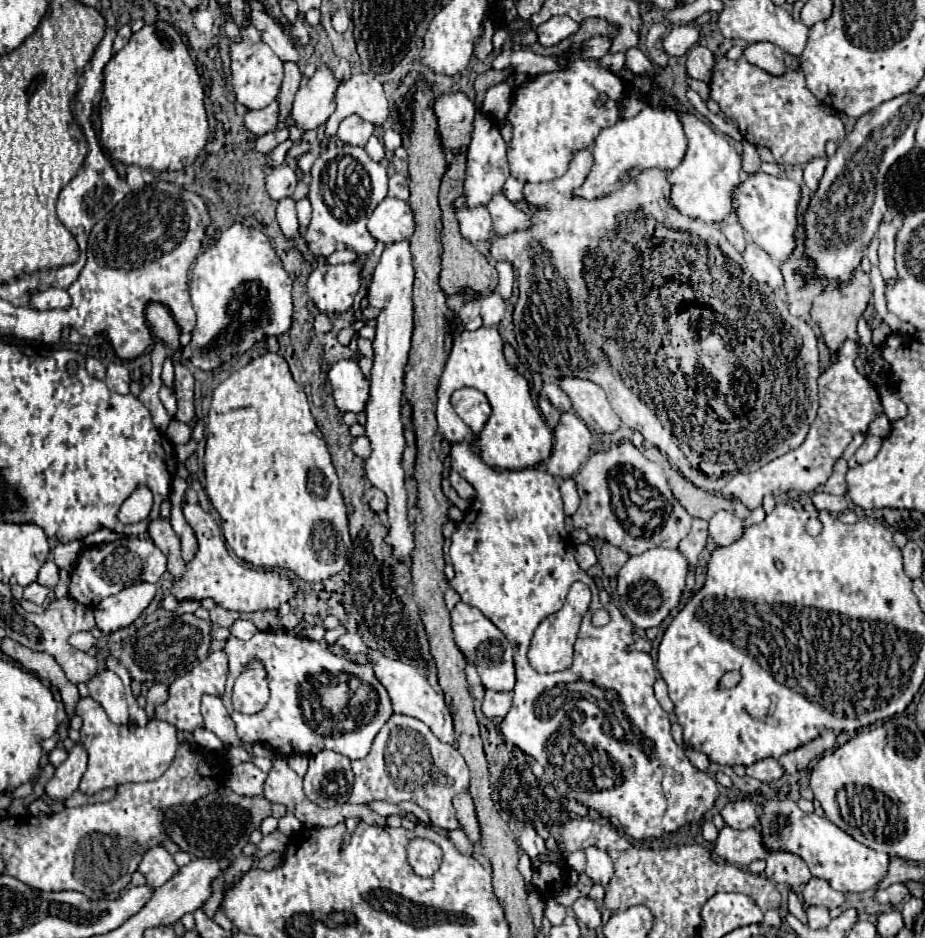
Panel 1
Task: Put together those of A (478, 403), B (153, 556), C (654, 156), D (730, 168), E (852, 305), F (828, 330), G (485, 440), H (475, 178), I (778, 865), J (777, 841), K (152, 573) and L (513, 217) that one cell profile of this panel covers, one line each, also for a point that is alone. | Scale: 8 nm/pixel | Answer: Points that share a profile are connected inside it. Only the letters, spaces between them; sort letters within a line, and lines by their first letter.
A
B K
C
D
E F
G
H
I
J
L

